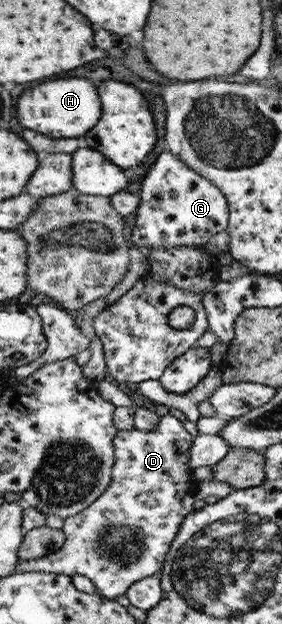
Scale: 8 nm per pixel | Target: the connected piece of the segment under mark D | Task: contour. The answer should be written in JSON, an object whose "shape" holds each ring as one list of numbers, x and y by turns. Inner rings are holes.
{"shape":[[171,414,160,417,156,430,119,431,115,439,116,465,112,469,112,484,88,509,64,519,62,531,66,534,66,541,61,548,43,558,22,559,17,574,47,572,69,577,84,576,91,580,97,593,107,599,125,595,129,587,137,582,159,575,164,570,166,554,177,536,183,519,194,511,193,504,199,492,200,483,187,476,187,466,192,465,190,464,192,454,189,454,191,442,195,442,195,438,189,432,185,432,183,421,177,420],[187,478,189,478,189,500,185,500]]}

